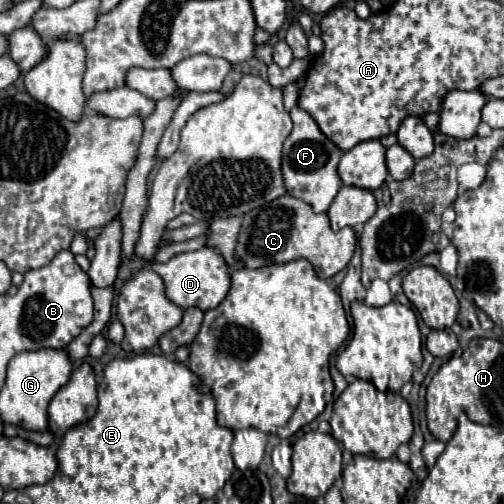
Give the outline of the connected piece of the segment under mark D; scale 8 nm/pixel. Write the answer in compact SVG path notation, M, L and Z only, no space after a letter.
M207 245L197 249L197 251L179 253L163 265L153 263L153 269L165 281L167 297L183 309L187 309L187 307L199 307L201 311L215 309L225 299L225 295L231 287L231 275L229 275L229 269L227 269L227 263L225 263L223 255L217 249L207 247Z

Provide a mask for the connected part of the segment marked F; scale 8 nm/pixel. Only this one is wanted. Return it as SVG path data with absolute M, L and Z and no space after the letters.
M297 105L291 109L291 119L293 131L283 145L283 165L281 165L287 193L309 203L315 213L325 213L335 195L339 193L339 189L343 187L343 181L337 175L341 149L321 133L313 117L307 111L299 109Z

